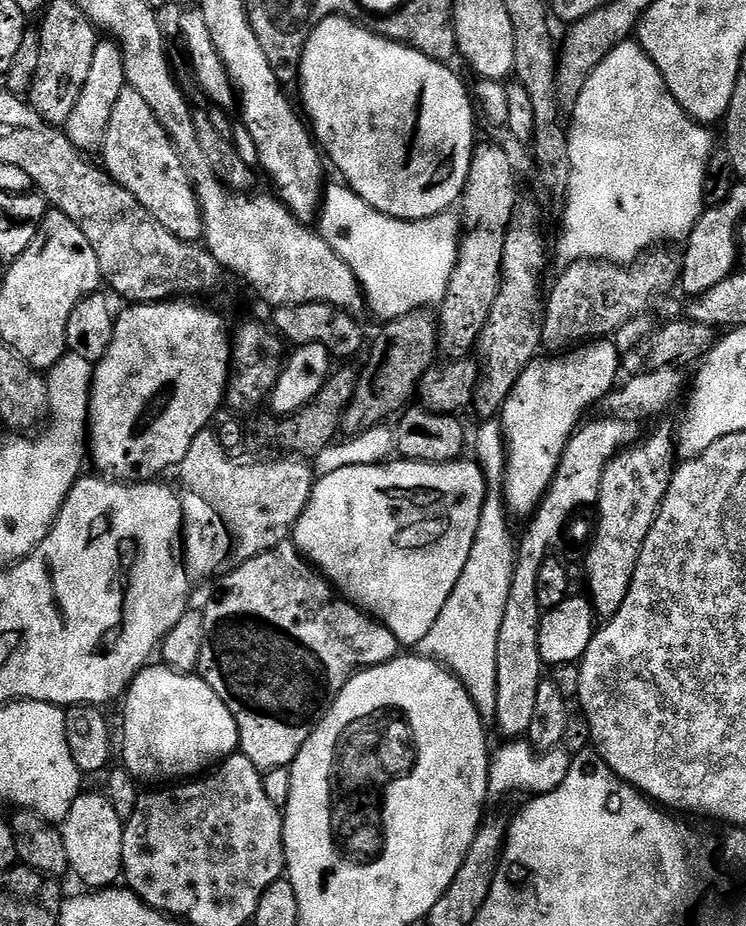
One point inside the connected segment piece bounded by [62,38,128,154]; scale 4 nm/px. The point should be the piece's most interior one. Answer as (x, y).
(90, 117)

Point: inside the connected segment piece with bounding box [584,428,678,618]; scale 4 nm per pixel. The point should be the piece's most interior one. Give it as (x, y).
(633, 486)

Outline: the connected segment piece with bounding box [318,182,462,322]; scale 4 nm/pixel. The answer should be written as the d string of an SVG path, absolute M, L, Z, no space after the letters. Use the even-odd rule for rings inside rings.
M337 182L329 183L324 189L318 231L320 237L334 250L334 254L338 254L338 258L342 258L342 262L354 270L360 291L364 293L367 311L372 311L380 322L387 322L417 310L431 309L444 299L446 286L450 286L450 274L454 274L454 266L460 256L462 220L452 210L425 220L399 220L374 210L370 202L354 194L354 190L347 184Z

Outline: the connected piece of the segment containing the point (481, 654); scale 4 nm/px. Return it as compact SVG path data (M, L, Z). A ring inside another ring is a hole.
M484 418L479 423L474 460L488 484L488 493L478 522L478 534L470 558L466 558L466 570L462 570L462 578L458 578L458 586L454 586L446 606L442 606L442 614L438 614L438 622L434 622L430 634L422 638L418 652L455 674L464 683L480 717L485 722L492 722L496 719L495 651L507 594L510 593L517 545L514 536L512 540L512 528L508 525L510 513L504 503L503 430L496 418Z

